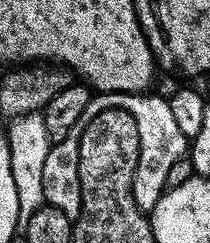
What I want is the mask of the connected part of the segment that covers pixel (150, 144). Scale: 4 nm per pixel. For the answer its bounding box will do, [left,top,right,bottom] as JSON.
[82,92,190,212]

